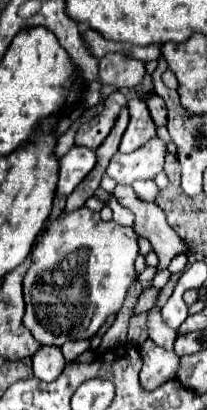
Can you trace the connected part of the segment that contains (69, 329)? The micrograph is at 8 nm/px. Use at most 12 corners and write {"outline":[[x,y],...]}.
{"outline":[[87,206],[37,236],[25,328],[95,336],[137,276],[137,234]]}

